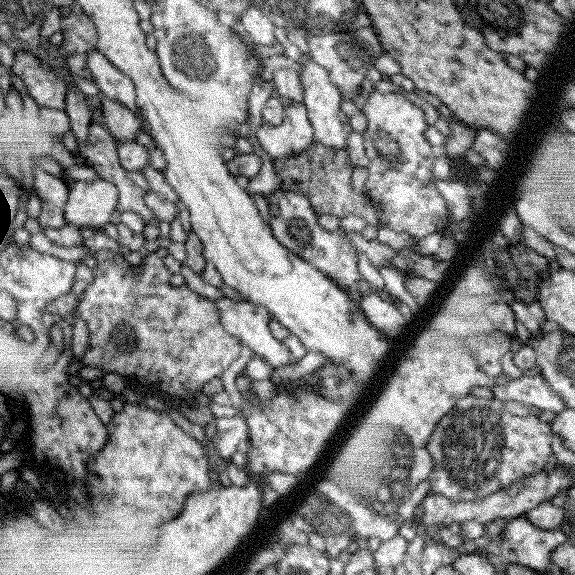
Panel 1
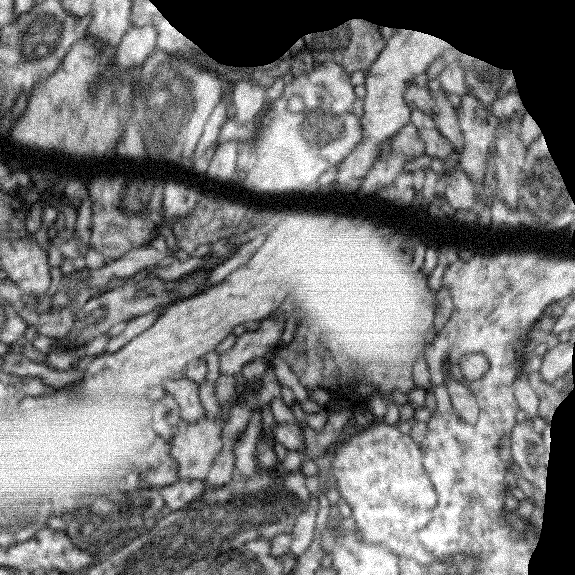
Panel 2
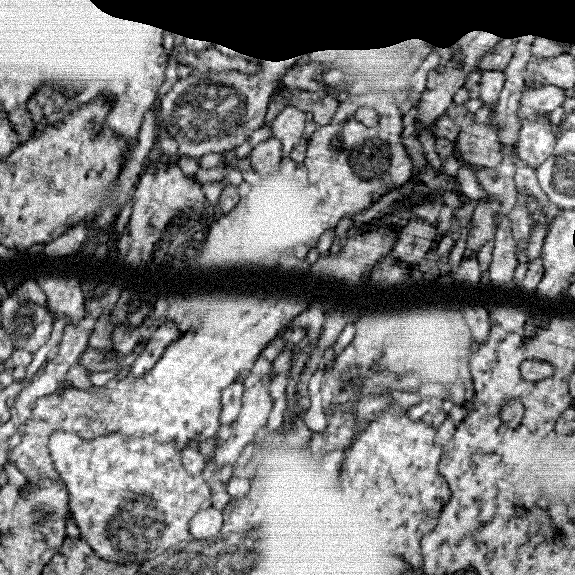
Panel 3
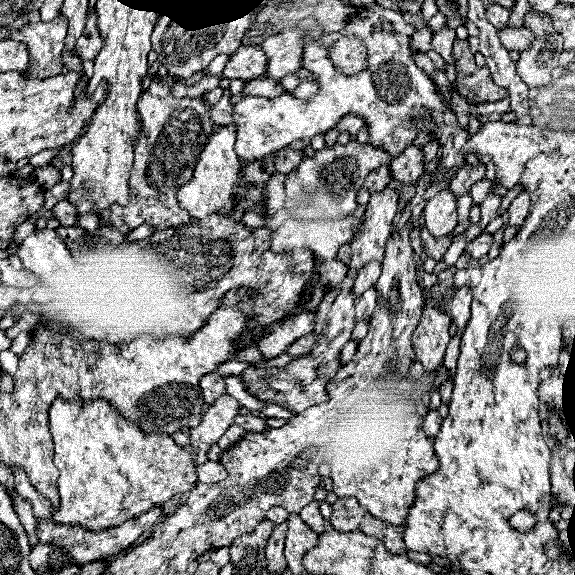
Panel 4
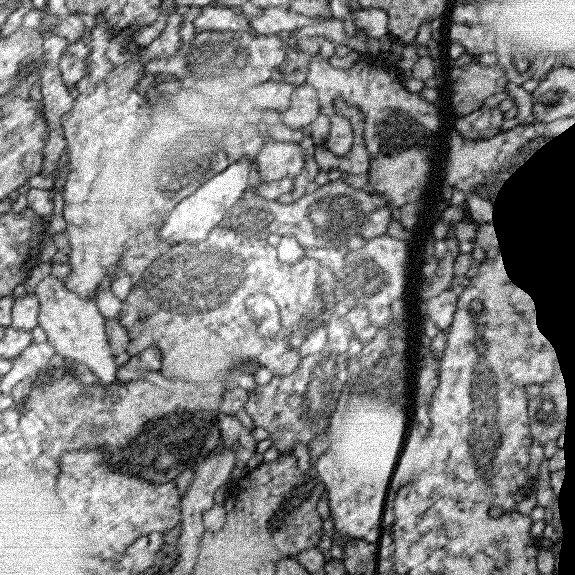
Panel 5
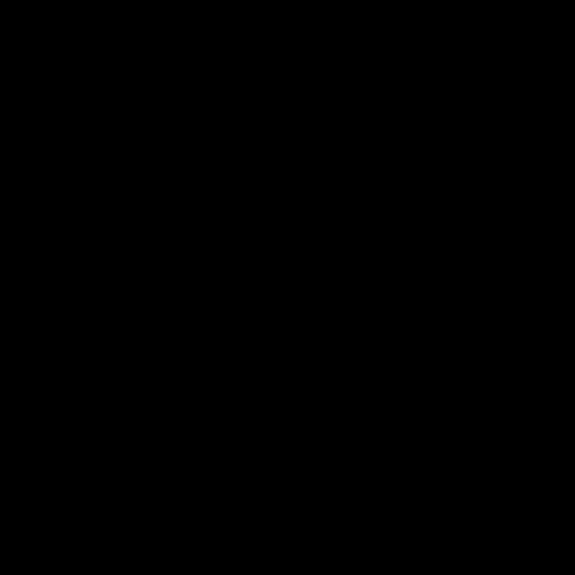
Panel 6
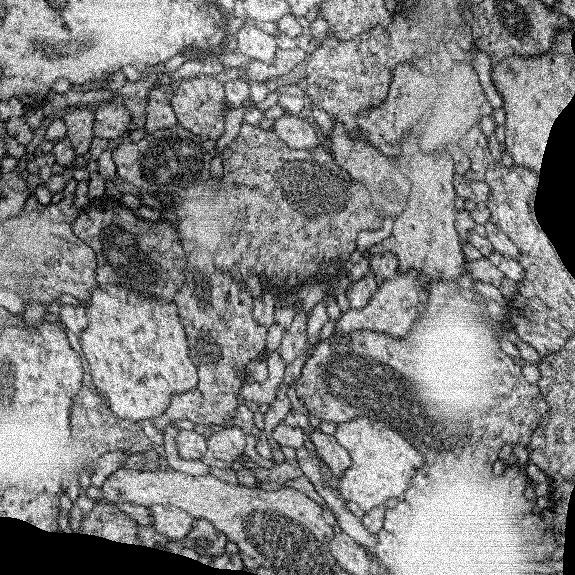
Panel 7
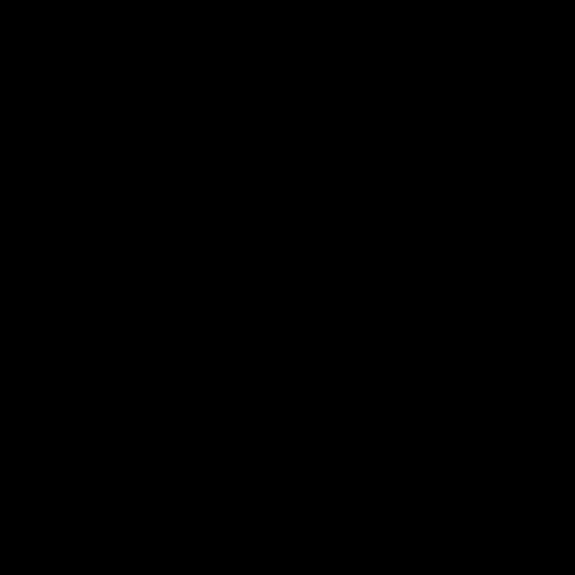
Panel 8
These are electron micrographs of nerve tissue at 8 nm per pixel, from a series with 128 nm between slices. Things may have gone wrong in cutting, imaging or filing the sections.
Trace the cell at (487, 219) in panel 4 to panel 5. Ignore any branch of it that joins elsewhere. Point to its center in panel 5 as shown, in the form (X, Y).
(431, 287)

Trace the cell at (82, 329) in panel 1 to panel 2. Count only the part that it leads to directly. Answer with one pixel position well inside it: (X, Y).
(422, 377)

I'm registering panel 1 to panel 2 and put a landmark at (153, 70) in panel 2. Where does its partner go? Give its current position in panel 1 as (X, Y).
(381, 30)

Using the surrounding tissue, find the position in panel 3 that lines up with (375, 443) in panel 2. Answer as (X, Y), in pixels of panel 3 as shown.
(396, 447)

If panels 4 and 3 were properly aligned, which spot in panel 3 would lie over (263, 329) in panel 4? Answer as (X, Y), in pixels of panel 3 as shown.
(276, 310)

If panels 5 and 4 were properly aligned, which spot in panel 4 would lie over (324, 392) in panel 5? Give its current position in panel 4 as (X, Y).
(323, 378)

